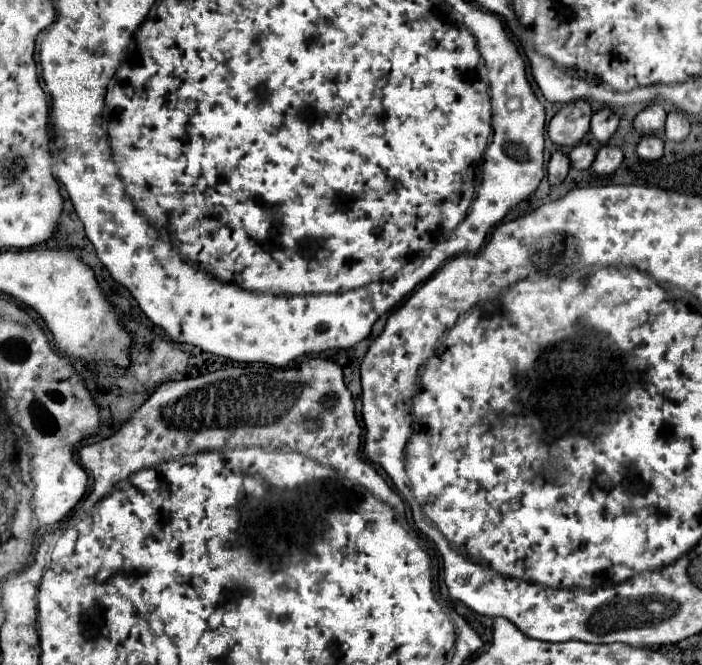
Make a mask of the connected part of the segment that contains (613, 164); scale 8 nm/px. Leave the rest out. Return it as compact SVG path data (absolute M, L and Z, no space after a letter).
M603 145L597 151L597 157L595 157L591 169L597 175L609 175L621 165L621 161L623 161L623 151L619 145Z

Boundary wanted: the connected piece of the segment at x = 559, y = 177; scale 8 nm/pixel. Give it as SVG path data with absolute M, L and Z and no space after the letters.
M555 151L549 159L549 167L547 167L547 175L549 175L549 183L551 185L559 185L565 177L567 177L567 171L571 167L571 161L565 153L561 151Z

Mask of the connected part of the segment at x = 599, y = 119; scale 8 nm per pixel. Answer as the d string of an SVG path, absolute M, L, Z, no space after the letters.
M601 107L599 111L593 113L591 133L599 143L607 143L609 137L617 131L617 127L619 127L619 115L609 107Z

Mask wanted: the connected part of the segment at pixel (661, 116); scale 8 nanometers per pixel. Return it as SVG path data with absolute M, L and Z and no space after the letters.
M651 103L643 111L637 113L633 127L643 135L645 133L659 133L665 125L665 117L667 117L665 107L661 103Z

